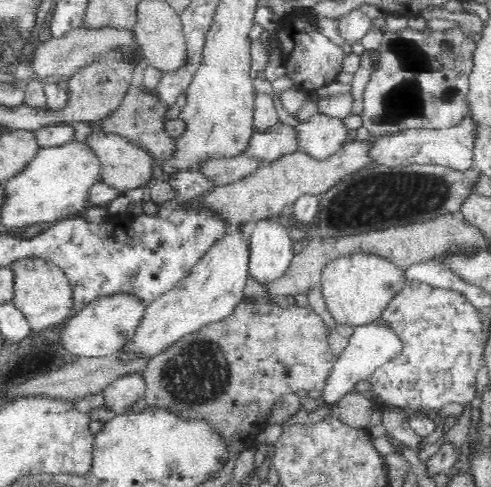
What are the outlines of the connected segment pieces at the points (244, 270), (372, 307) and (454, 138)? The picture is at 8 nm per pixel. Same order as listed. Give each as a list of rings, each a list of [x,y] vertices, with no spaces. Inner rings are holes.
[[[226,227],[223,236],[214,238],[210,248],[206,248],[196,264],[191,265],[186,276],[180,279],[169,292],[150,302],[148,310],[127,350],[139,350],[145,354],[158,354],[178,338],[194,332],[204,324],[220,321],[232,313],[239,303],[246,299],[249,274],[248,228]]]
[[[354,252],[328,262],[321,270],[321,290],[336,323],[353,327],[381,316],[404,285],[401,268],[374,253]]]
[[[470,118],[464,119],[451,129],[404,129],[392,136],[380,137],[374,148],[374,157],[380,165],[395,166],[418,164],[438,164],[452,169],[466,169],[472,164],[472,134],[470,134]]]

